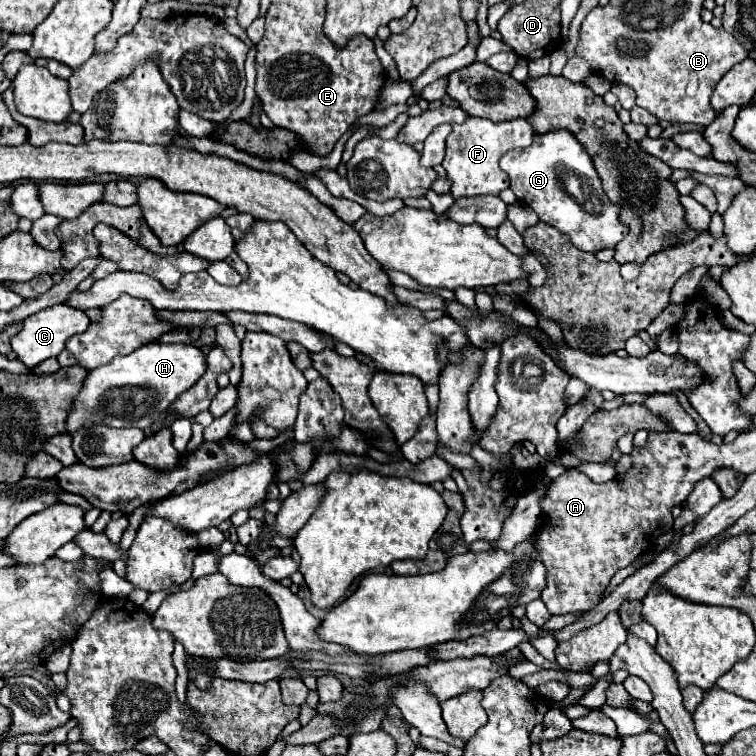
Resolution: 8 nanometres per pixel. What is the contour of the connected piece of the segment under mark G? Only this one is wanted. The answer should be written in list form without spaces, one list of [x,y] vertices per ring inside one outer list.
[[[569,131],[533,135],[533,143],[527,149],[508,151],[499,165],[511,177],[511,189],[517,199],[525,201],[543,223],[567,235],[577,249],[597,253],[615,247],[625,237],[627,227],[617,219],[619,205],[611,205],[603,195],[589,155]]]

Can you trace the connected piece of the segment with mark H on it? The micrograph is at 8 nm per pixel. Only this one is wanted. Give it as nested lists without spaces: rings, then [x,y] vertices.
[[[149,343],[149,345],[143,345],[129,355],[115,357],[111,363],[89,371],[89,375],[83,381],[83,387],[81,387],[79,395],[73,401],[71,413],[67,417],[67,431],[75,433],[77,429],[89,427],[89,425],[95,425],[95,423],[117,427],[117,429],[139,427],[139,429],[145,431],[203,373],[205,373],[205,355],[195,345],[183,345],[183,343],[171,343],[171,345],[169,343]]]

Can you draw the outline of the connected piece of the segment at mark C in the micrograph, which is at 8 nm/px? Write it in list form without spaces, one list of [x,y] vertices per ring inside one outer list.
[[[69,305],[47,307],[35,315],[29,315],[23,321],[23,329],[15,337],[11,337],[11,347],[23,365],[35,369],[45,359],[57,357],[65,349],[65,341],[77,333],[83,333],[87,327],[89,327],[89,317],[83,311],[73,309]]]

